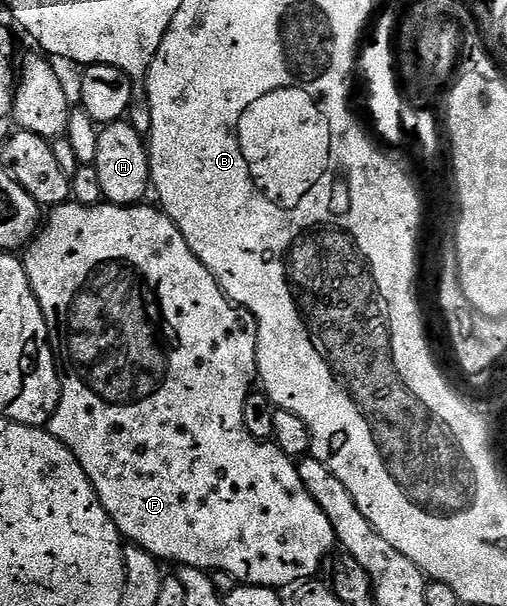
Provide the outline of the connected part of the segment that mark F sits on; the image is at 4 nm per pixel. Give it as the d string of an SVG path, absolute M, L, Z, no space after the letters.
M67 201L49 212L50 220L47 223L45 220L44 226L25 248L26 272L40 301L44 321L50 330L50 342L60 364L62 396L56 413L50 418L48 430L74 454L76 461L80 461L123 540L144 548L159 561L173 565L232 573L239 583L275 589L293 588L299 581L309 581L319 574L322 562L331 558L330 550L336 547L336 540L332 521L324 517L324 509L320 509L308 489L304 489L295 460L285 455L277 443L252 437L248 425L244 425L244 401L251 394L253 387L250 386L253 383L255 386L258 373L258 322L252 312L239 310L231 303L214 280L214 274L196 253L192 253L192 249L188 249L188 241L184 241L176 224L157 206L146 206L103 201L89 207Z

